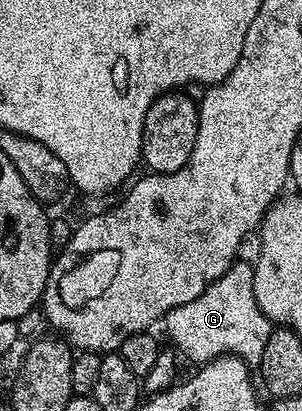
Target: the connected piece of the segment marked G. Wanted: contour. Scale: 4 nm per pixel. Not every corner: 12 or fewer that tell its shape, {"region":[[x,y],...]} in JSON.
{"region":[[235,262],[164,317],[194,366],[262,363],[272,331]]}

